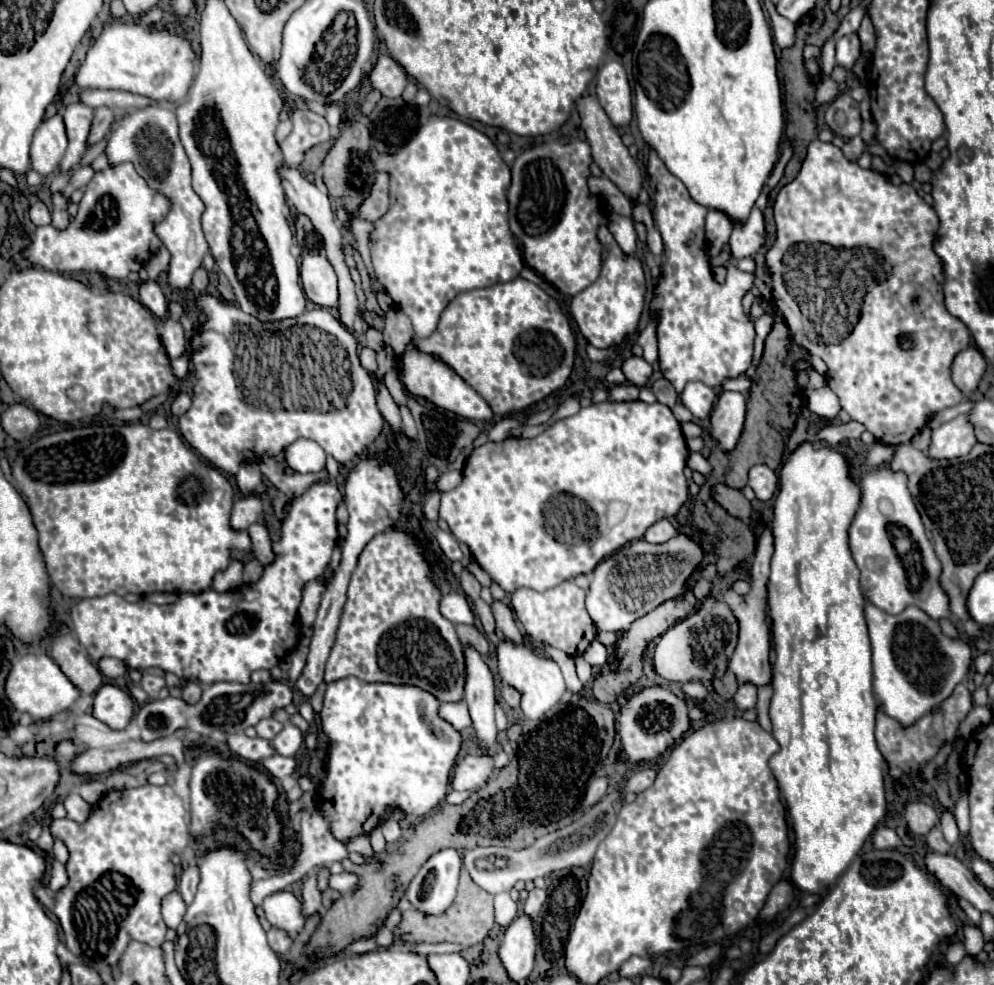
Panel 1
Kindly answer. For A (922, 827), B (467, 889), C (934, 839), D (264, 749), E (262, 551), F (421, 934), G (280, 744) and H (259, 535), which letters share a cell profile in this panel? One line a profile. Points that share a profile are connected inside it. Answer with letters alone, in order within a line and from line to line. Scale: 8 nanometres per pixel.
A
B F
C
D
E H
G

